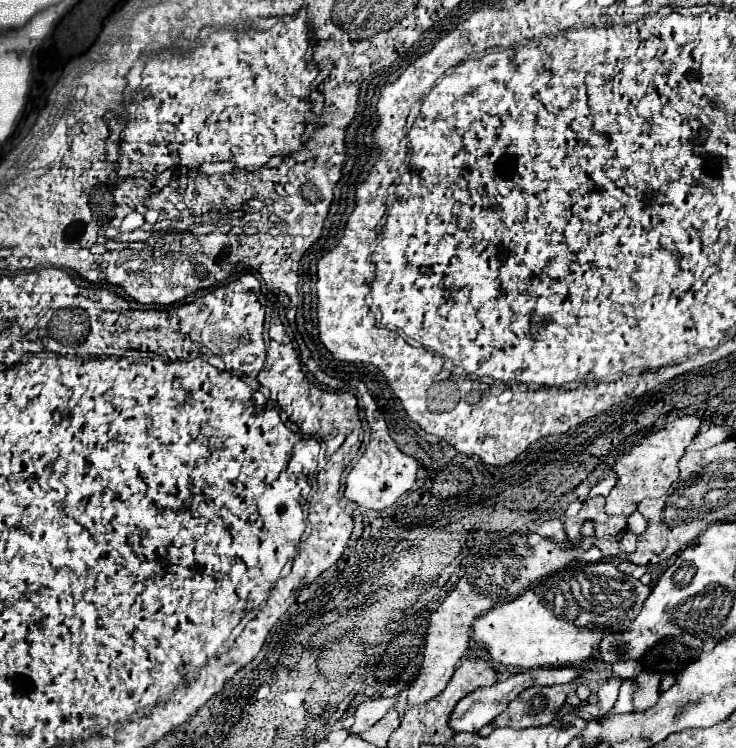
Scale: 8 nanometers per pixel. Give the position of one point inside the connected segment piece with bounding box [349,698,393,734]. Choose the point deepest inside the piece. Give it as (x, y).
(366, 715)

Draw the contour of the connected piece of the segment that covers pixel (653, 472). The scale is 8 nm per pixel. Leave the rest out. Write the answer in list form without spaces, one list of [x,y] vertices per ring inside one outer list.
[[[695,416],[677,418],[671,424],[667,424],[665,428],[661,428],[659,432],[645,436],[641,444],[633,446],[629,450],[629,454],[621,456],[615,464],[617,484],[613,486],[613,490],[607,496],[605,512],[609,516],[613,516],[613,514],[629,516],[637,510],[637,504],[643,498],[663,496],[669,490],[669,486],[673,484],[673,480],[679,476],[679,460],[685,454],[685,448],[691,444],[693,436],[697,434],[699,426],[701,426],[701,420]]]

